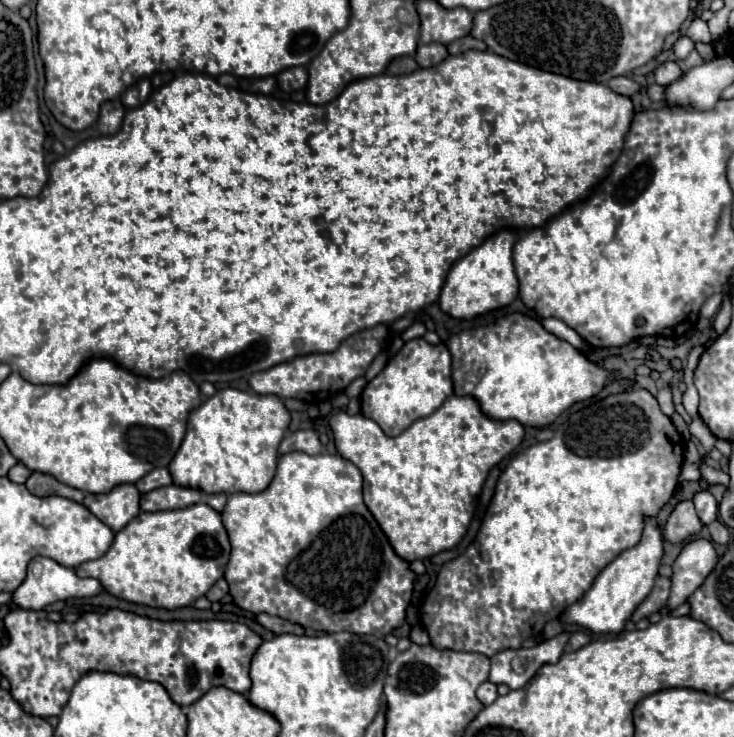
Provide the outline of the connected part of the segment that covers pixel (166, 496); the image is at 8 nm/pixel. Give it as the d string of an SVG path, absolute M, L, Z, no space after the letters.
M166 486L156 488L154 492L146 492L140 498L140 510L158 512L158 510L172 510L172 508L186 508L200 502L200 490L182 488L182 486Z

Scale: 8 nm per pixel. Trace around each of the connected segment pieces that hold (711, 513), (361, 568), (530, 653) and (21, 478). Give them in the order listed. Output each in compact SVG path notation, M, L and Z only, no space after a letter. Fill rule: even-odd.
M702 490L702 492L698 492L694 496L694 506L696 506L696 512L698 512L698 516L700 516L700 520L704 524L710 524L710 522L716 520L716 516L718 516L718 502L708 490Z
M288 452L288 454L280 456L276 476L272 478L272 482L266 490L262 490L260 494L230 494L228 496L228 502L226 502L224 512L222 512L222 524L228 532L230 546L232 546L224 578L230 586L230 596L234 598L234 604L240 606L242 610L248 610L252 614L280 616L284 620L298 622L304 628L318 630L318 632L344 632L344 630L348 630L348 632L358 632L358 634L386 636L404 622L404 612L406 612L406 606L408 606L410 596L412 596L414 574L408 570L408 562L400 560L394 554L392 546L388 544L388 540L386 540L384 532L380 530L380 526L376 524L376 520L372 522L372 514L368 512L368 508L362 502L362 474L360 474L360 470L352 462L340 458L338 454L334 454L334 456L328 456L328 454L308 456L304 452ZM376 600L382 604L382 610L378 610L378 612L374 610Z
M562 632L534 648L518 648L518 650L502 650L490 658L490 682L506 684L516 690L522 688L544 664L556 664L562 656L564 644L568 642L570 632Z
M18 462L18 464L8 472L8 478L10 478L12 482L20 482L20 484L26 482L28 476L30 476L30 470L28 470L24 464L20 464L20 462Z

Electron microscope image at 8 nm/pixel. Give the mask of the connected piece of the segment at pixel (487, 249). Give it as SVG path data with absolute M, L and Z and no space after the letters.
M502 230L490 236L484 244L454 262L440 294L440 310L458 320L472 320L492 310L512 304L518 294L518 280L512 266L512 246L516 234Z

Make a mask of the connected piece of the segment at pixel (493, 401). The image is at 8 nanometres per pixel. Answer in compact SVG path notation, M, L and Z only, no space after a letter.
M506 314L492 324L464 330L446 346L452 352L452 380L458 396L472 396L492 420L518 420L530 428L544 428L574 402L596 396L608 376L574 346L548 334L538 320L522 314Z

